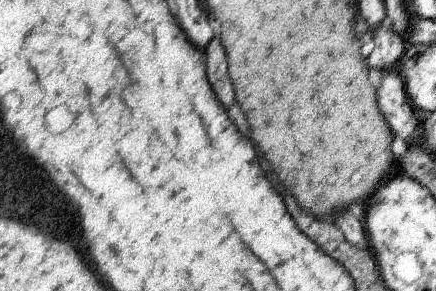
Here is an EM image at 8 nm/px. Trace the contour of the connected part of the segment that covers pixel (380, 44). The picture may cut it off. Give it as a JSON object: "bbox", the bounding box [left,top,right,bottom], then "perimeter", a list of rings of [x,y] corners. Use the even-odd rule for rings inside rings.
{"bbox":[370,24,407,70],"perimeter":[[[380,24],[372,33],[374,39],[374,49],[370,62],[374,70],[390,70],[392,68],[399,69],[400,58],[404,56],[407,46],[404,37],[398,32],[394,32],[392,26],[384,26]]]}

